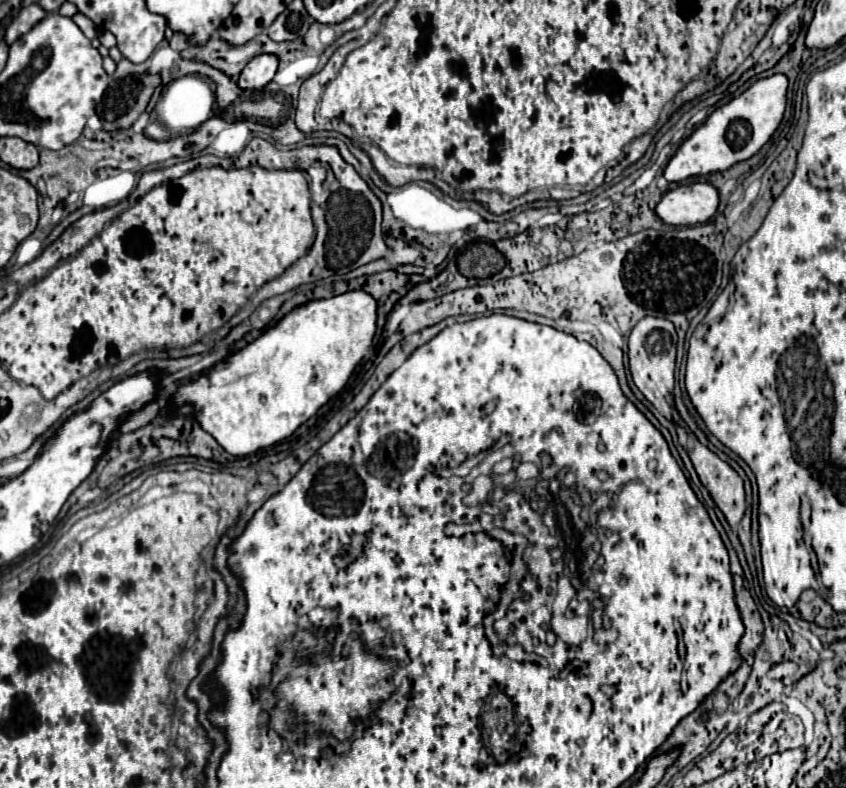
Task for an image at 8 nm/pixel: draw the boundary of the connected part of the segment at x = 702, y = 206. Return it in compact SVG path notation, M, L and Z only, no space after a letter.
M696 182L666 192L656 206L656 214L672 226L696 226L716 214L718 202L718 190L712 184Z

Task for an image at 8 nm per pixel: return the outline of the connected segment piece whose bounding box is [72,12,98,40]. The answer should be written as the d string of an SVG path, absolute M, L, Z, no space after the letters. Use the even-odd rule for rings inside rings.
M78 12L78 14L76 14L72 20L74 20L74 22L78 24L78 28L80 28L80 30L86 34L86 38L90 38L90 40L92 40L92 38L96 38L98 28L96 28L96 24L94 24L90 18L86 18L84 14L80 14L80 12Z

